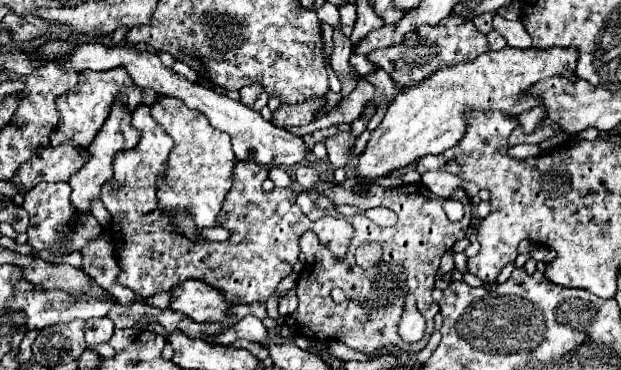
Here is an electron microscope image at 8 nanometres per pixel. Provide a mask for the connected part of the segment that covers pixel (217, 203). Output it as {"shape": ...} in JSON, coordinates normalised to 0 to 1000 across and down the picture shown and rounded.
{"shape":[[[253,268],[243,284],[243,311],[282,381],[282,397],[269,430],[269,484],[256,495],[256,554],[275,581],[275,603],[285,614],[285,624],[291,624],[291,635],[308,651],[327,651],[327,635],[320,630],[324,619],[356,608],[353,576],[375,500],[375,451],[382,424],[372,403],[372,376],[359,354],[343,349],[324,300],[298,289],[298,278],[288,268]]]}

